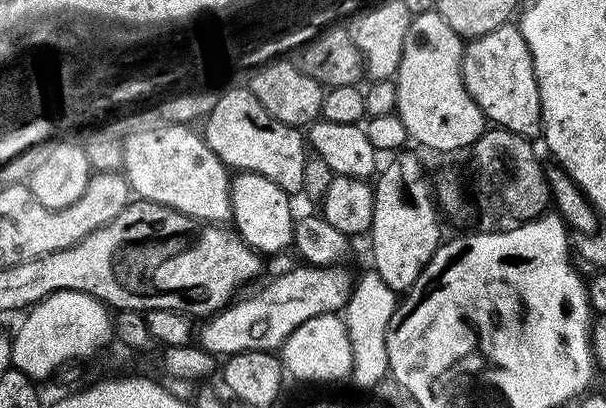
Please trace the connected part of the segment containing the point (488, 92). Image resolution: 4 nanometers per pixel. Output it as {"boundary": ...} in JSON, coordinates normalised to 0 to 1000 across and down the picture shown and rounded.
{"boundary":[[[835,59],[779,96],[761,127],[761,184],[771,225],[814,309],[828,309],[832,319],[860,328],[875,343],[884,341],[884,328],[888,336],[894,326],[889,206],[883,186],[876,127],[851,61]]]}

